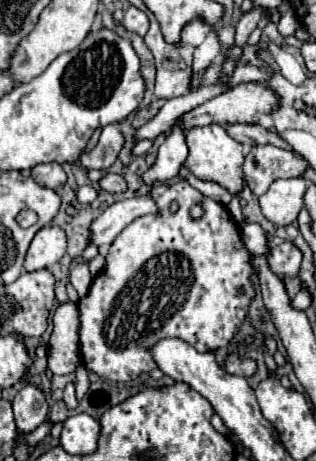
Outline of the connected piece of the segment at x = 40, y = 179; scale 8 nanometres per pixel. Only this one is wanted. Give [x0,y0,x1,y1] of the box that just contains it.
[31,162,67,188]

